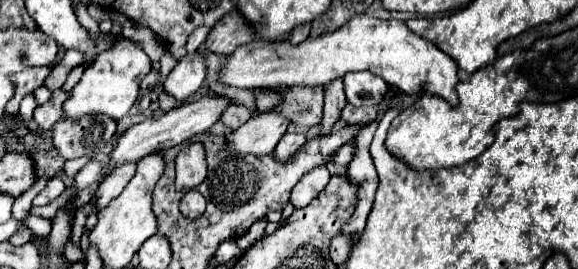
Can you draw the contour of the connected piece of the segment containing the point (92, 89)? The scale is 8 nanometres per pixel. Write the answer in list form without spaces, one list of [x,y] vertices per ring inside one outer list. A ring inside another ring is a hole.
[[[125,37],[115,43],[115,47],[103,57],[97,57],[83,73],[81,81],[73,87],[67,101],[63,101],[63,113],[67,119],[81,119],[83,115],[107,115],[115,121],[125,117],[133,107],[139,95],[141,79],[151,71],[151,59],[141,49],[139,43],[129,41]]]

